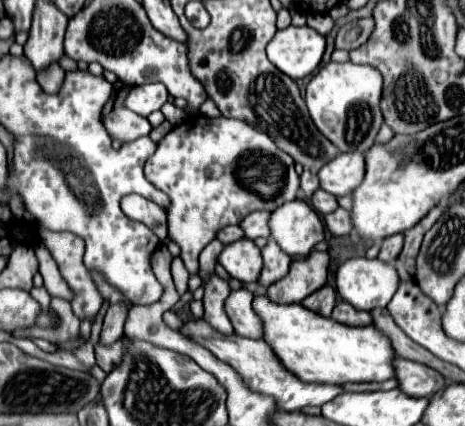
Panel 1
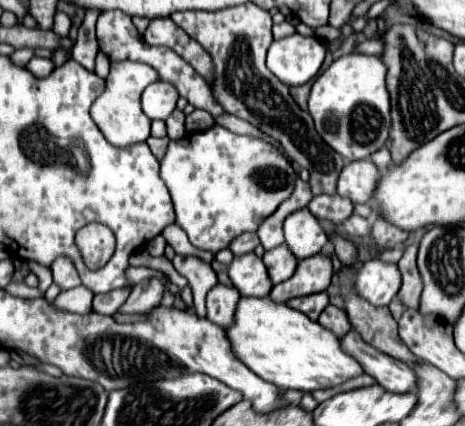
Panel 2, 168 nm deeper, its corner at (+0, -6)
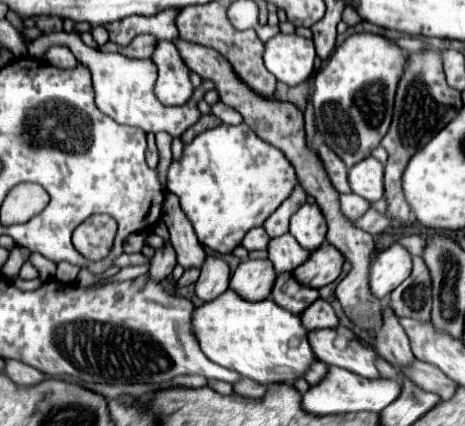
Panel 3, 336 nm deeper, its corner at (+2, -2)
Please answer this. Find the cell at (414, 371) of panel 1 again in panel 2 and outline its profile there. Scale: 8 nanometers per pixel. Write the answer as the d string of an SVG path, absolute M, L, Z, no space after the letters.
M350 331L348 335L342 337L342 347L352 357L356 357L364 371L372 375L378 381L378 385L382 385L386 391L406 393L416 389L418 377L412 365L376 351L374 347L364 343L360 335L356 335L356 331Z

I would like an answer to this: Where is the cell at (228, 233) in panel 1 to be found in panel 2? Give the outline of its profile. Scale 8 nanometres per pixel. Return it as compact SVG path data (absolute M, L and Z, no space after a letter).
M244 233L244 235L238 235L232 243L230 243L230 251L238 257L238 255L244 255L244 253L250 253L254 251L254 247L260 243L258 235L256 233Z

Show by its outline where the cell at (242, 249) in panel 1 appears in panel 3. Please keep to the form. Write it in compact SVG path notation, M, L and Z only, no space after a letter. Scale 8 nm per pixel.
M248 259L238 265L230 279L230 289L246 301L264 301L276 281L276 271L268 259Z

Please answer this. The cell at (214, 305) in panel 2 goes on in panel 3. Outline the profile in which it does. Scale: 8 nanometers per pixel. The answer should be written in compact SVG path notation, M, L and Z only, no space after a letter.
M206 257L206 261L200 267L200 277L196 281L196 295L202 301L216 299L222 291L228 289L230 281L230 267L220 257Z

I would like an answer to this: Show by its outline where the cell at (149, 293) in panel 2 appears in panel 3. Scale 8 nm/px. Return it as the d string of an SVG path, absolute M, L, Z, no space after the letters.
M170 239L164 241L164 247L156 249L154 257L152 257L152 267L150 267L150 275L156 281L162 281L166 275L172 273L172 269L176 267L176 255L174 255L174 247L170 247Z

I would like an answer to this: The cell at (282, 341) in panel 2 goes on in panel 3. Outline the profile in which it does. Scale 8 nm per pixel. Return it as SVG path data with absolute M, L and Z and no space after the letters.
M226 289L218 299L212 299L210 303L202 303L200 307L194 307L194 335L198 339L198 345L202 347L202 353L208 359L212 359L214 363L226 369L234 369L238 375L248 377L260 385L292 383L294 379L304 377L308 365L316 361L310 343L306 339L306 329L302 327L298 315L278 307L272 299L264 299L258 303L244 301L232 289Z

